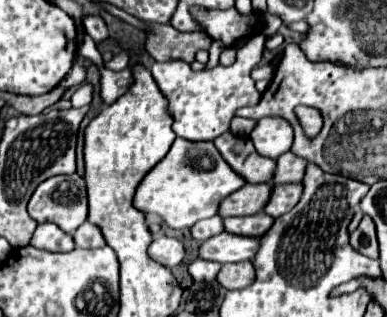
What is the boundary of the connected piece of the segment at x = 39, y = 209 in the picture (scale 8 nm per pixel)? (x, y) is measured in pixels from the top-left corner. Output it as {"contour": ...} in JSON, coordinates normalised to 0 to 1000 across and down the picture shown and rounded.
{"contour":[[[202,546],[145,552],[145,558],[119,565],[114,577],[98,584],[83,628],[72,634],[72,672],[93,703],[140,703],[165,735],[191,735],[191,722],[202,722],[227,685],[227,628],[222,628],[217,565]]]}

